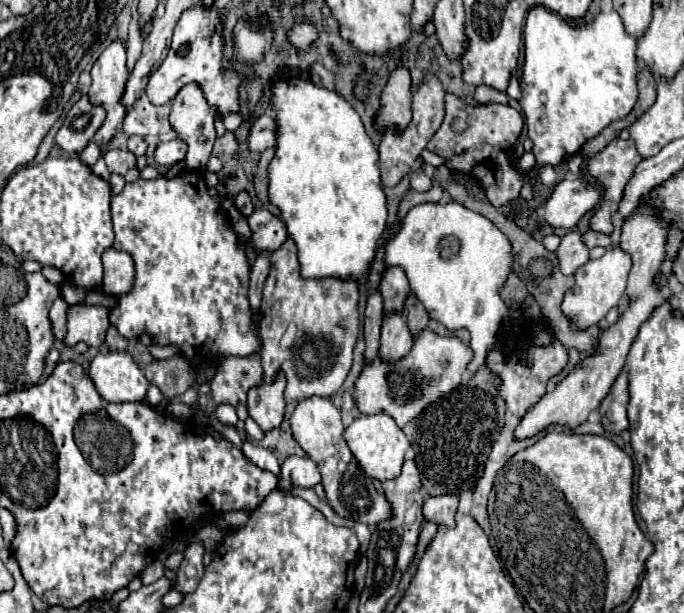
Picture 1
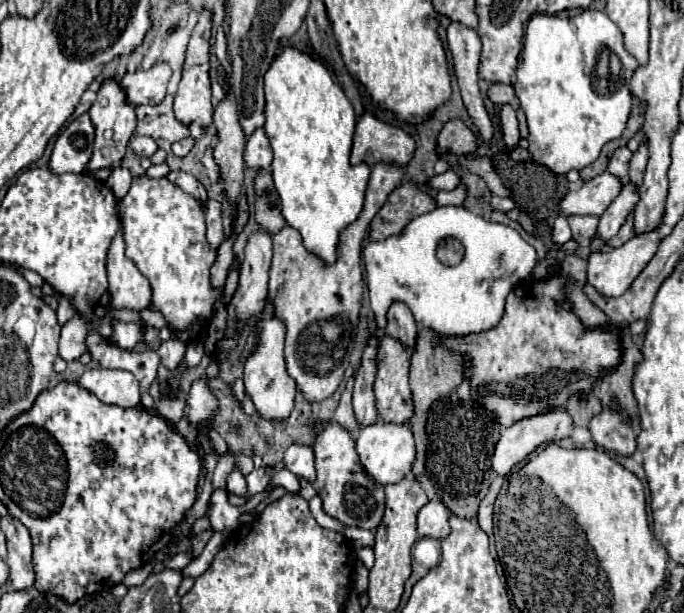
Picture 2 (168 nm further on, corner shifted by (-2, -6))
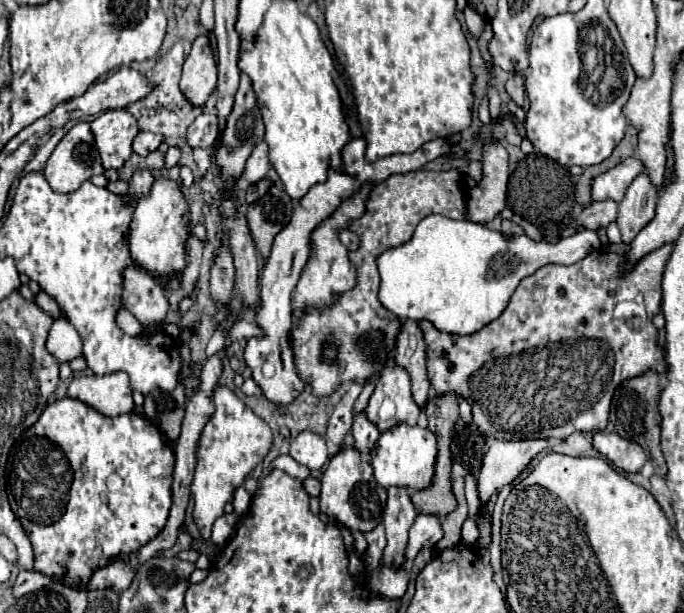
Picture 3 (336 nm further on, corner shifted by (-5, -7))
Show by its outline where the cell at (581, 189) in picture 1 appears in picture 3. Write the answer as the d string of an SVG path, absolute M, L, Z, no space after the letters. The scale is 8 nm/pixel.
M631 156L631 158L625 158L621 164L617 164L615 168L611 168L609 172L601 174L595 178L593 182L593 200L605 200L605 198L611 198L615 202L619 202L623 196L625 196L625 190L627 186L641 174L645 172L645 164Z

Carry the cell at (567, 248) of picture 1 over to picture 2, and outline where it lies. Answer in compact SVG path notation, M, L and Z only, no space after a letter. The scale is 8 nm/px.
M574 215L568 217L570 221L570 229L572 229L572 239L578 243L578 249L574 251L574 255L578 255L580 259L588 259L590 257L590 241L596 235L596 227L598 227L598 219L596 217L588 217L588 215Z

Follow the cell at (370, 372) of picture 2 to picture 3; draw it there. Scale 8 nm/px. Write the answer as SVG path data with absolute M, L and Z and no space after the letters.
M357 414L355 420L353 420L353 428L351 428L351 434L355 438L355 450L359 450L361 454L369 454L377 442L377 436L379 436L379 430L373 422L369 422L365 418L365 414Z

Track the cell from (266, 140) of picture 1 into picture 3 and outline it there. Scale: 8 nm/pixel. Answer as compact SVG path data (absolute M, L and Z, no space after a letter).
M261 142L255 146L253 154L249 156L247 164L245 164L245 170L243 170L243 178L249 182L249 184L255 184L259 180L263 180L267 176L267 170L271 168L269 164L269 152L267 152L267 144Z

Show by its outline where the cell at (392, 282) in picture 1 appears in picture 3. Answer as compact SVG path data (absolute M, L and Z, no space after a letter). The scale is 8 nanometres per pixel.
M415 320L403 322L395 348L395 364L407 370L413 386L413 400L425 408L431 396L431 384L425 368L425 340Z

